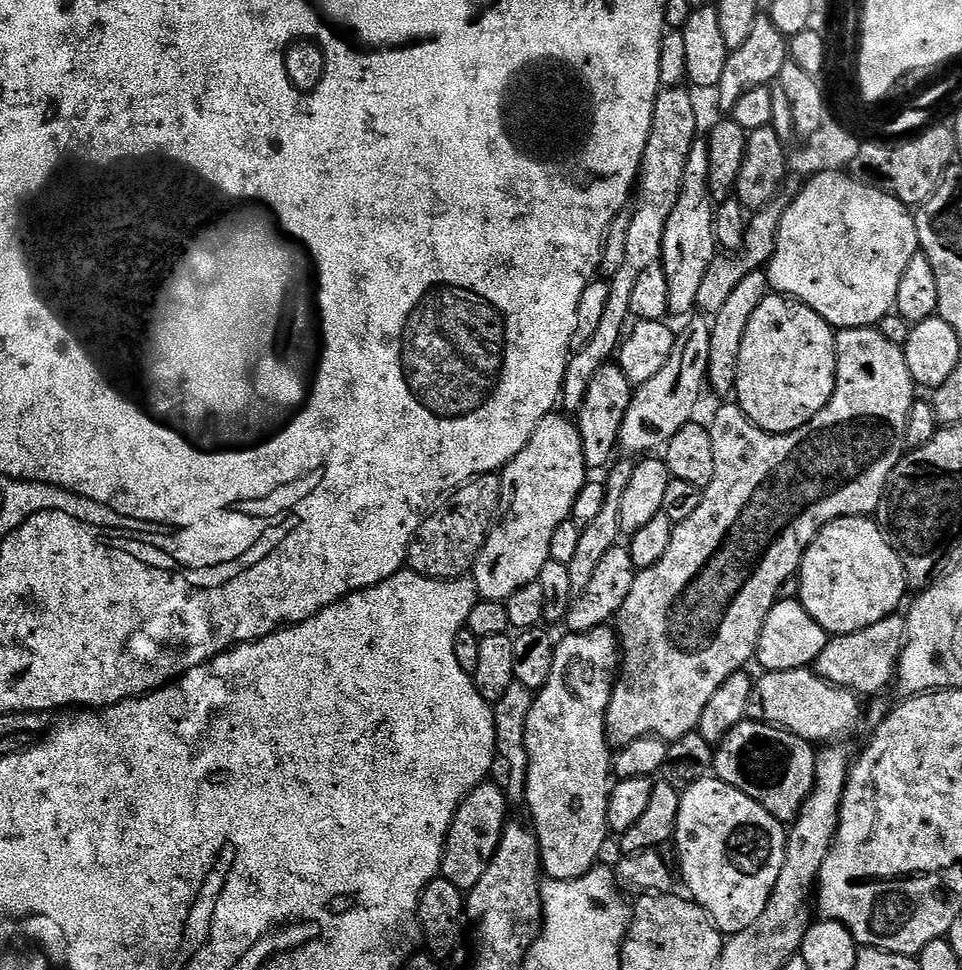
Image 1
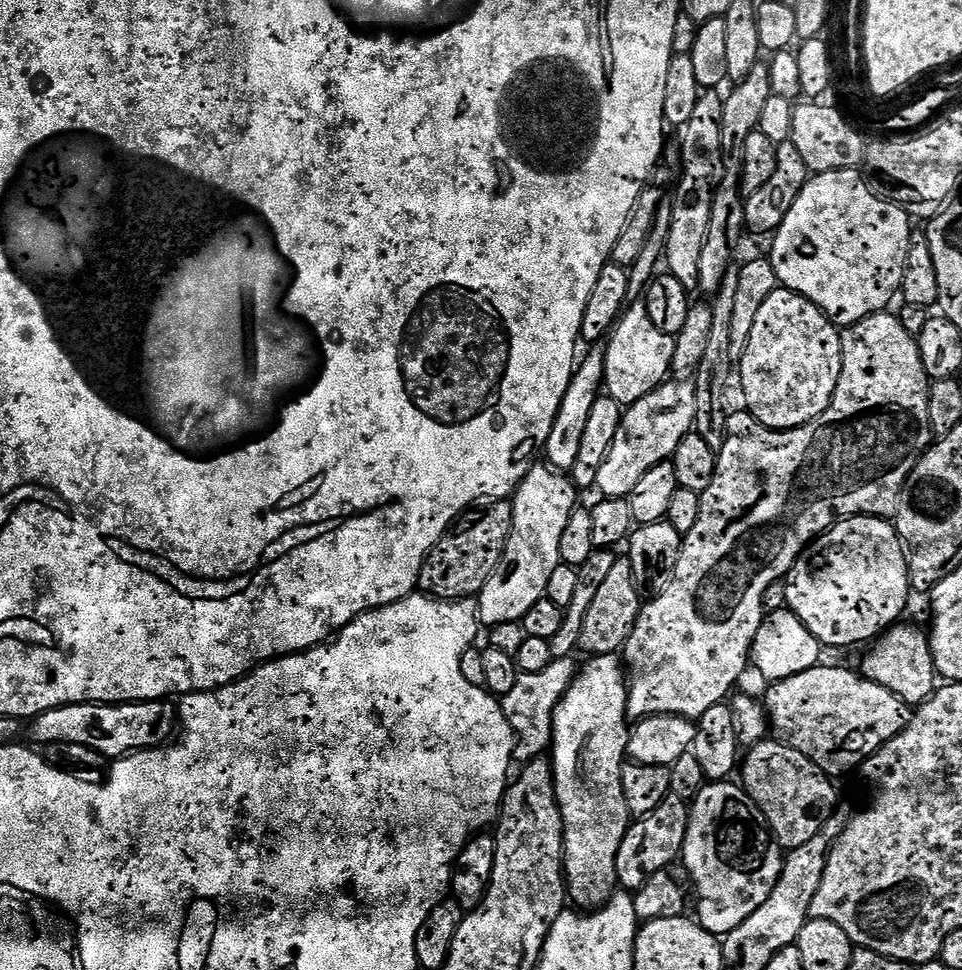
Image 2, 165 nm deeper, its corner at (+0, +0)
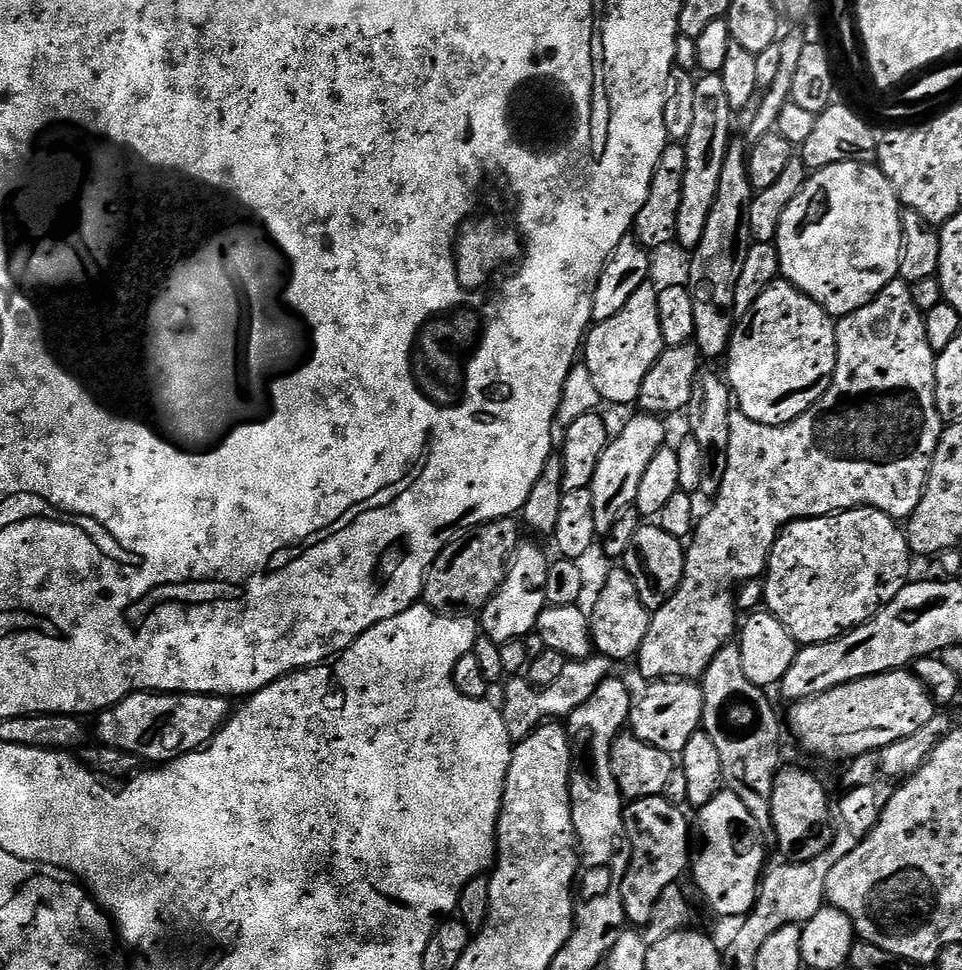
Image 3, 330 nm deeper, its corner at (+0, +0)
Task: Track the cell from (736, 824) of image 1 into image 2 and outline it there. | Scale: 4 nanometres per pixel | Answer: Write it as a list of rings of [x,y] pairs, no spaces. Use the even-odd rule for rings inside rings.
[[[708,782],[704,789],[691,801],[688,814],[686,842],[682,853],[682,864],[688,867],[692,880],[696,883],[696,892],[700,895],[700,916],[698,923],[711,936],[723,938],[737,930],[770,897],[779,880],[780,869],[785,857],[782,849],[769,832],[764,816],[756,804],[739,783]]]

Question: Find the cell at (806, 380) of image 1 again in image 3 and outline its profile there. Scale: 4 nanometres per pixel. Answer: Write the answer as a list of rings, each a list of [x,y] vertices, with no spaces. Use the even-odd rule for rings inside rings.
[[[780,278],[757,298],[751,312],[733,327],[727,360],[726,379],[735,407],[754,422],[780,428],[806,414],[806,410],[826,394],[836,369],[836,325],[821,304],[816,304],[805,292],[799,292],[793,284]]]

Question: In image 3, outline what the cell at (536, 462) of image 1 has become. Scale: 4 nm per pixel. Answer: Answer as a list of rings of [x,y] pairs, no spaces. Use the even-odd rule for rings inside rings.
[[[524,542],[517,547],[502,586],[490,597],[488,605],[478,613],[478,628],[483,635],[489,636],[495,644],[502,645],[511,640],[523,640],[536,630],[538,614],[542,614],[546,607],[544,586],[549,563],[550,556],[538,545]]]

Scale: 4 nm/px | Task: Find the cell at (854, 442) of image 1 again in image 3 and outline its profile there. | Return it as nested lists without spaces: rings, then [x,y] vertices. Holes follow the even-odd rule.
[[[892,280],[880,295],[872,299],[869,304],[862,306],[849,316],[841,316],[835,321],[836,325],[836,369],[832,375],[830,386],[822,398],[806,414],[802,414],[794,422],[783,424],[780,428],[771,428],[765,424],[754,422],[746,418],[739,410],[730,414],[730,450],[726,458],[726,478],[722,478],[722,486],[718,489],[711,501],[712,509],[699,517],[698,523],[690,537],[684,558],[684,577],[678,590],[661,608],[651,613],[652,621],[646,630],[646,638],[642,642],[638,653],[640,672],[645,681],[657,680],[691,680],[699,681],[704,671],[714,662],[714,654],[722,650],[737,635],[738,619],[736,620],[736,600],[732,597],[731,584],[744,584],[747,580],[759,581],[763,577],[772,547],[777,535],[785,524],[792,524],[796,520],[809,520],[815,516],[831,516],[838,512],[846,512],[850,508],[876,508],[893,518],[907,518],[914,514],[918,502],[928,485],[928,472],[932,468],[932,459],[940,441],[942,421],[936,403],[934,402],[934,366],[936,353],[932,351],[930,342],[926,338],[924,313],[914,302],[912,289],[903,280]]]

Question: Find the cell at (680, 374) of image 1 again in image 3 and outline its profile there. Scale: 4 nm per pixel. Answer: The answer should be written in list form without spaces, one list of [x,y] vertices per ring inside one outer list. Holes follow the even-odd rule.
[[[636,414],[617,436],[615,433],[609,439],[608,448],[598,462],[598,470],[594,470],[591,486],[597,537],[603,538],[610,530],[610,526],[618,522],[618,514],[635,505],[638,485],[642,483],[642,474],[646,474],[646,466],[650,466],[654,454],[658,454],[658,450],[665,447],[664,424],[665,421],[659,416]]]

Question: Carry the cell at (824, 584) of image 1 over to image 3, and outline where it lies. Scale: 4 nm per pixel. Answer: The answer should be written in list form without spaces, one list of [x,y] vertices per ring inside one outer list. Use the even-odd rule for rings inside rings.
[[[850,508],[831,516],[815,516],[785,524],[777,535],[762,577],[763,607],[771,616],[778,618],[786,630],[790,630],[800,646],[830,642],[871,620],[910,580],[908,538],[905,529],[896,524],[899,523],[893,517],[876,508]]]

